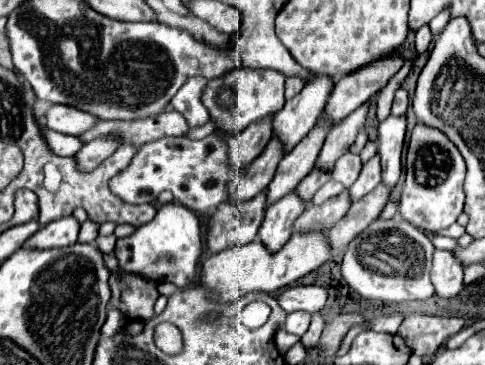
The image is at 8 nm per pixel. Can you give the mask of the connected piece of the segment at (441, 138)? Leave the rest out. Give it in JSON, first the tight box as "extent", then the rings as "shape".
{"extent":[398,122,466,232],"shape":[[[418,122],[408,142],[406,182],[398,206],[402,218],[424,232],[438,232],[454,224],[464,208],[464,176],[466,164],[452,140],[444,132]]]}

